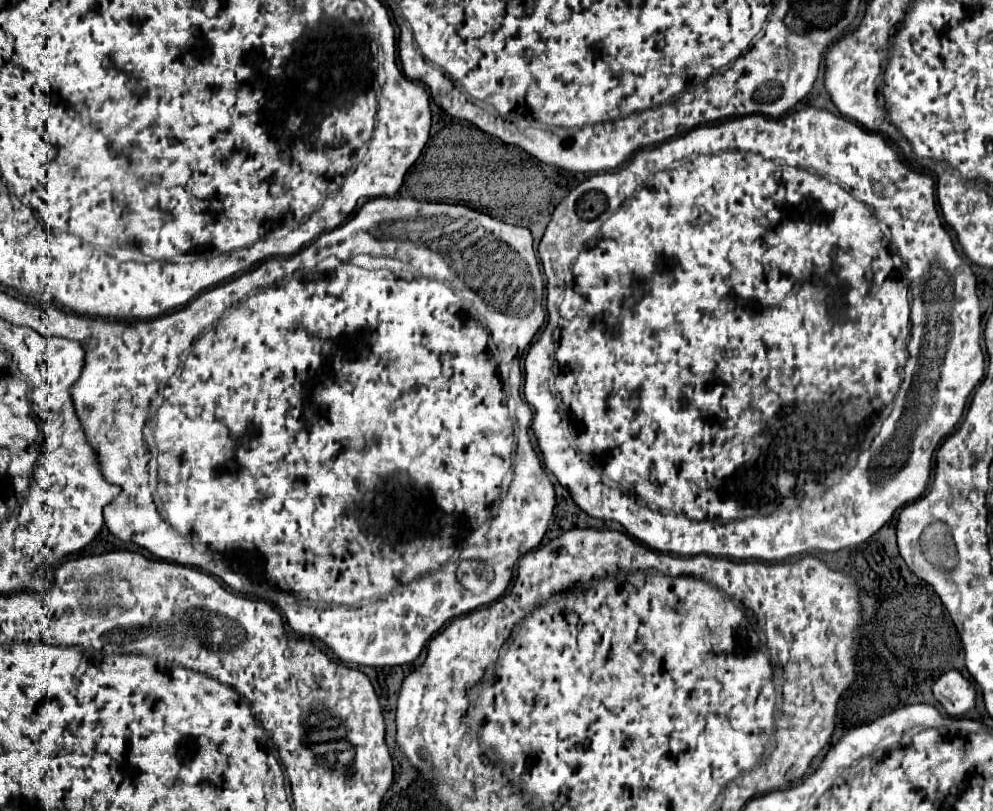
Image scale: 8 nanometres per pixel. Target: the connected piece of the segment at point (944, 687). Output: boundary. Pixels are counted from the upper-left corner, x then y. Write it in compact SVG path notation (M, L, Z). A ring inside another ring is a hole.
M948 671L940 675L934 685L932 693L938 703L946 709L948 715L964 715L970 707L974 707L976 691L970 681L966 681L960 671Z

